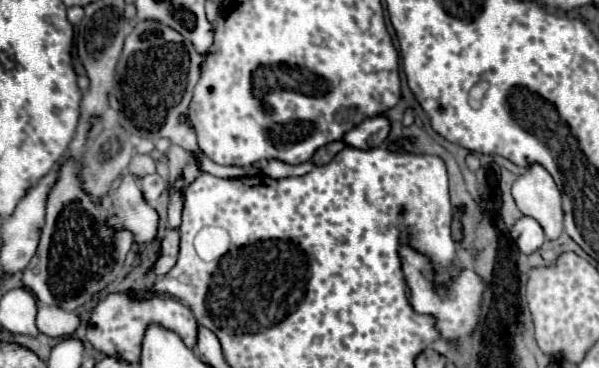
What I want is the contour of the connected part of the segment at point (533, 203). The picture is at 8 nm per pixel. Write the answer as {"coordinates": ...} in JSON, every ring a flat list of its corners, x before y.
{"coordinates":[[531,165,517,177,513,199,523,215,533,217,543,227,545,239,557,239,563,233,561,193,541,165]]}

